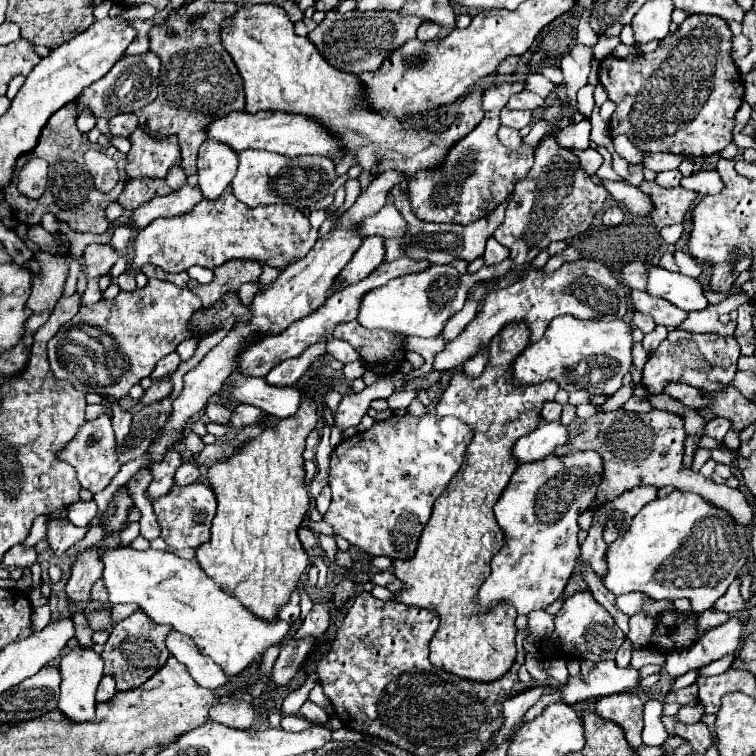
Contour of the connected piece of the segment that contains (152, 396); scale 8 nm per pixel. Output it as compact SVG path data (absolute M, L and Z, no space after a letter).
M163 378L159 382L153 382L153 386L145 392L145 396L139 400L141 406L147 406L147 404L153 404L153 402L159 402L167 396L171 396L173 392L173 382L169 378Z

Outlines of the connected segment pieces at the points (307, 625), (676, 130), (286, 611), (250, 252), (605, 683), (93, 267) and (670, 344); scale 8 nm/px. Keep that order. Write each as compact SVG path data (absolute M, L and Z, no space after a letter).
M315 604L313 610L303 620L301 628L295 636L323 636L331 622L331 606L329 604Z
M689 14L653 54L601 60L599 80L617 104L609 122L611 138L625 134L641 152L719 154L733 140L733 116L743 104L743 80L731 58L731 36L725 20Z
M293 592L289 602L283 608L279 608L277 616L279 616L279 620L285 620L289 624L293 624L299 618L299 594L297 592Z
M227 186L219 200L201 200L191 212L173 218L155 218L135 238L133 268L155 264L165 272L183 272L191 266L217 268L233 258L257 260L277 270L307 256L315 246L319 230L309 224L309 218L287 204L247 208Z
M581 660L581 676L569 676L567 684L559 688L561 700L569 706L577 702L591 700L595 696L609 696L625 690L639 690L641 688L639 670L627 666L619 668L613 660L605 662L585 662Z
M89 244L83 252L87 262L89 278L99 278L103 274L111 274L111 268L117 262L117 252L109 244Z
M671 330L659 344L659 348L649 354L649 360L643 368L643 386L651 394L661 394L667 384L681 382L707 394L713 394L733 382L737 374L737 360L739 360L739 344L733 336Z

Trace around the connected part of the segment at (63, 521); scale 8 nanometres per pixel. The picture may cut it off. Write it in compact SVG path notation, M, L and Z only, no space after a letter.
M51 518L49 520L49 530L47 530L47 542L51 546L51 550L55 552L55 556L65 554L75 542L83 540L87 530L91 526L79 528L75 524L71 524L67 518Z

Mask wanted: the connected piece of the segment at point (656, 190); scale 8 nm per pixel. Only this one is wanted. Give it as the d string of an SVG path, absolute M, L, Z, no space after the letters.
M647 180L641 184L641 190L653 198L655 210L649 216L649 222L653 222L659 230L669 224L681 224L685 220L685 214L693 208L693 200L697 198L695 192L681 186L663 188Z

